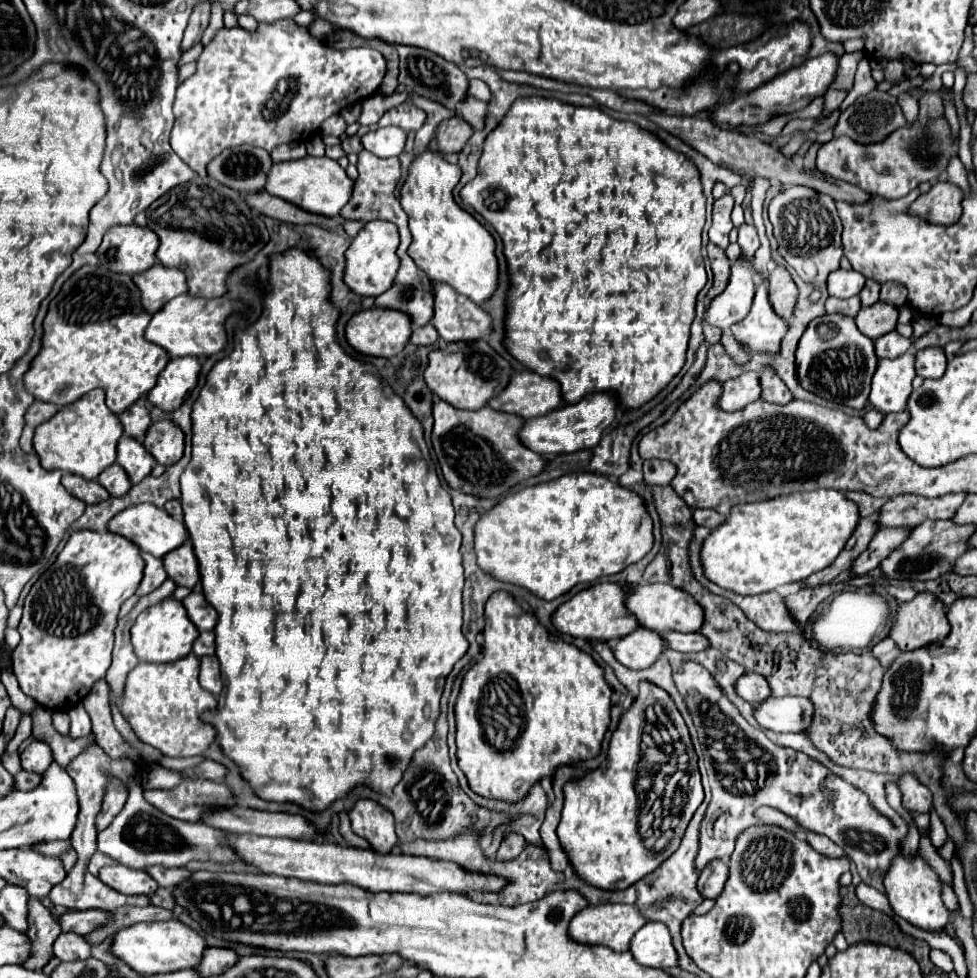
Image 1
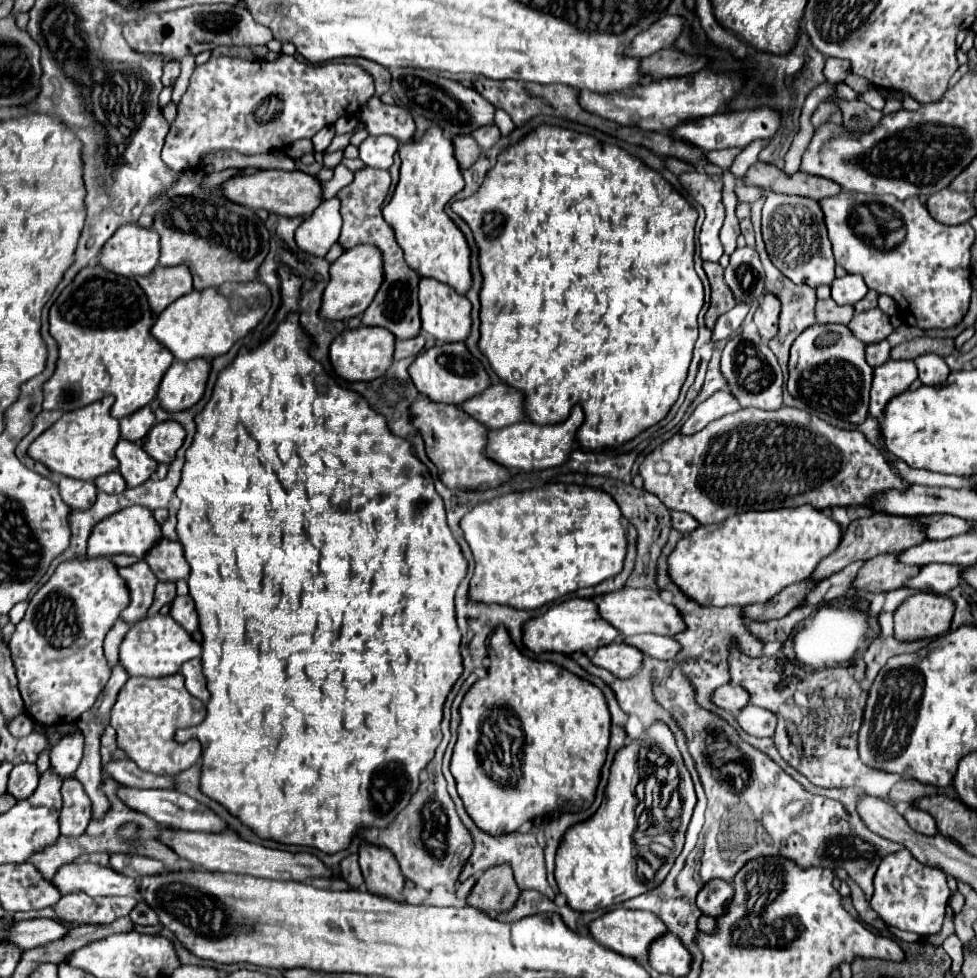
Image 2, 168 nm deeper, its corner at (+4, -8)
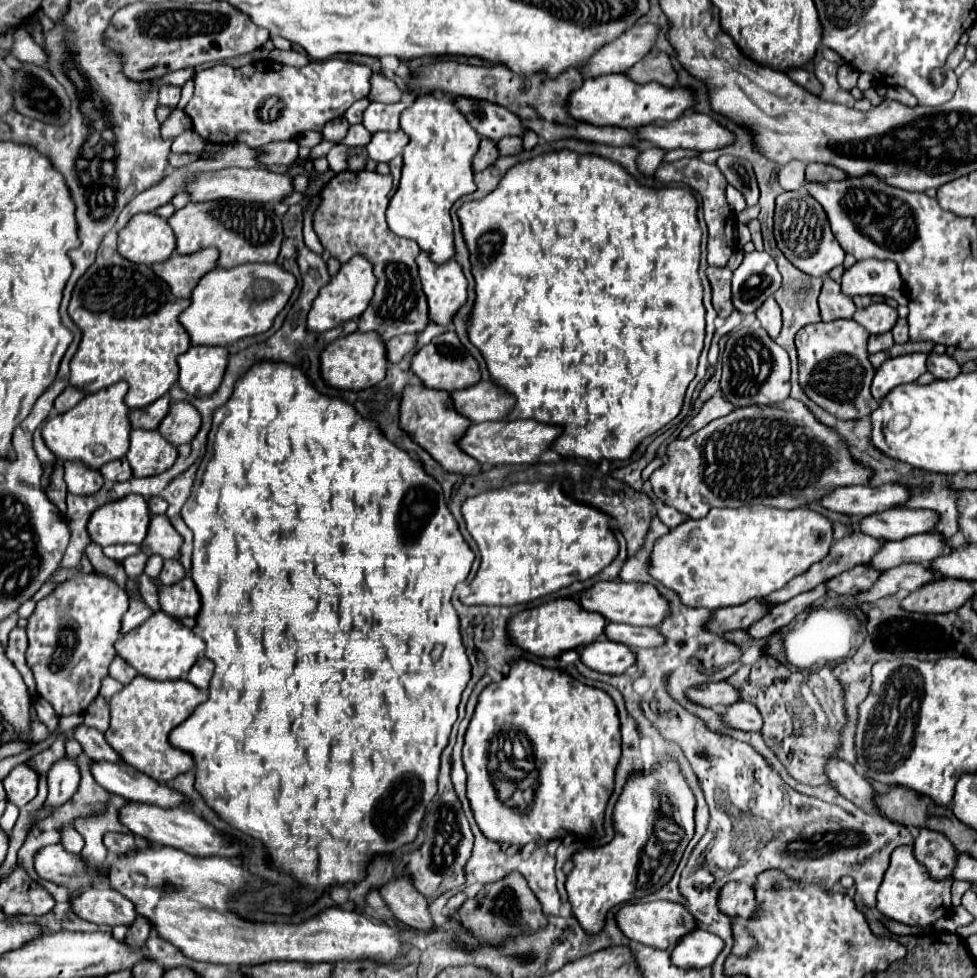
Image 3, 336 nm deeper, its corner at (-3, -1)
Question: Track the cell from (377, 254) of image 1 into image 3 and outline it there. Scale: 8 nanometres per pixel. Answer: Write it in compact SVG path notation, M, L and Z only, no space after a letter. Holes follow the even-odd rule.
M357 254L353 256L349 262L345 262L339 272L335 276L331 276L331 280L321 288L319 296L313 302L313 308L309 312L307 318L307 328L311 332L325 332L329 328L335 328L335 322L347 322L351 318L357 318L363 314L363 310L369 306L371 298L373 298L373 290L375 290L377 278L373 274L373 264L363 256Z

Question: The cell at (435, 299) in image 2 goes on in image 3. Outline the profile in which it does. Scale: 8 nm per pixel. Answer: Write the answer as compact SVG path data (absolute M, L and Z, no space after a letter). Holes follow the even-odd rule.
M425 252L419 254L417 264L419 264L419 278L423 284L423 292L425 292L427 302L429 302L429 318L439 326L451 326L453 316L467 302L467 278L463 276L461 266L457 262L437 266L425 256Z

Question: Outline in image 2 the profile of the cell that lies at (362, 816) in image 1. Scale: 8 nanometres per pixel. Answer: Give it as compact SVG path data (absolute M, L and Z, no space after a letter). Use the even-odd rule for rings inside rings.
M362 845L360 849L360 869L366 881L366 889L372 895L388 897L398 903L404 901L402 889L404 889L404 875L398 867L398 861L388 849Z

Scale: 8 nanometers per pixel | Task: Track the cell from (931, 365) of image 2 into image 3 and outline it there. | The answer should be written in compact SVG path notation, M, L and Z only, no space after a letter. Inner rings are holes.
M929 354L927 356L927 370L935 376L935 378L955 378L957 374L961 374L961 366L947 354Z

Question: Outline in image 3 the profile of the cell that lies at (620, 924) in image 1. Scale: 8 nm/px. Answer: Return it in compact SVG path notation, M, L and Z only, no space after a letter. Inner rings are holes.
M647 902L647 904L625 904L617 910L615 914L615 922L619 926L619 930L623 932L623 936L627 936L629 940L659 948L659 950L667 950L673 948L677 944L677 940L681 936L685 936L687 932L695 930L695 920L693 916L675 902Z

